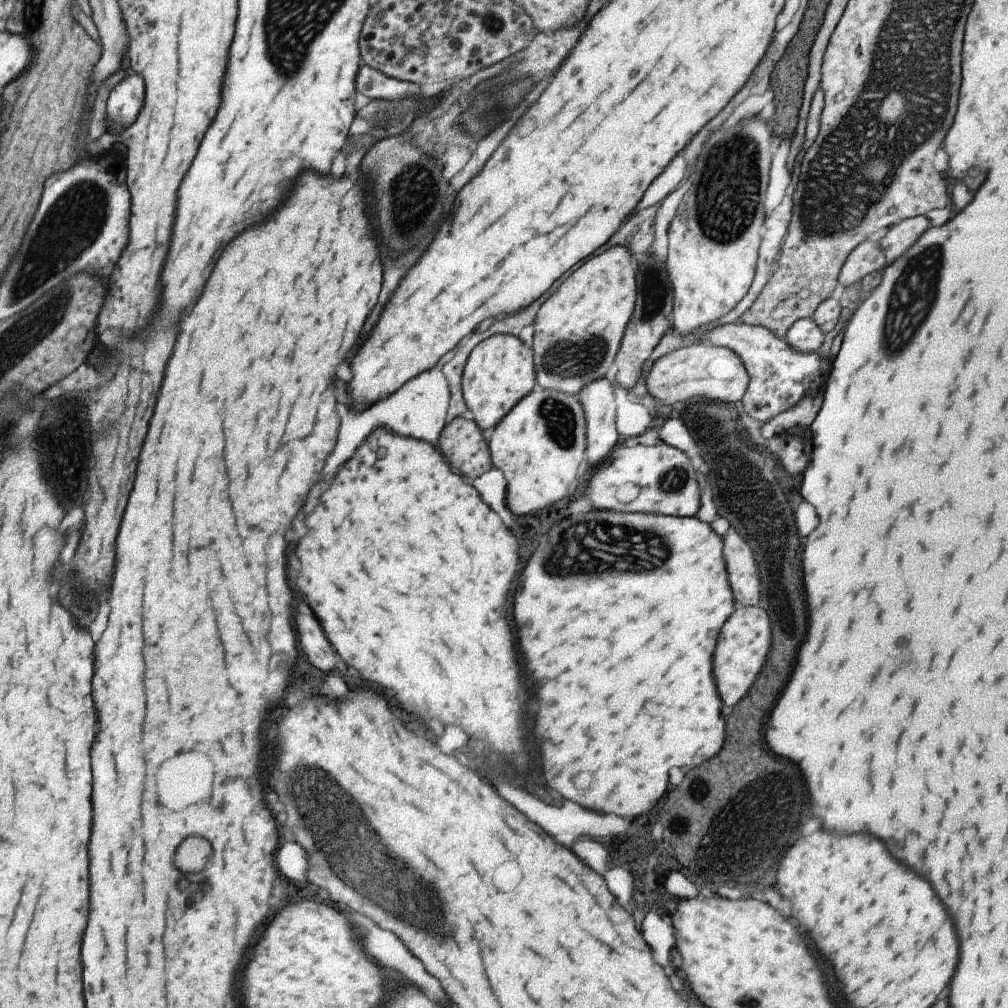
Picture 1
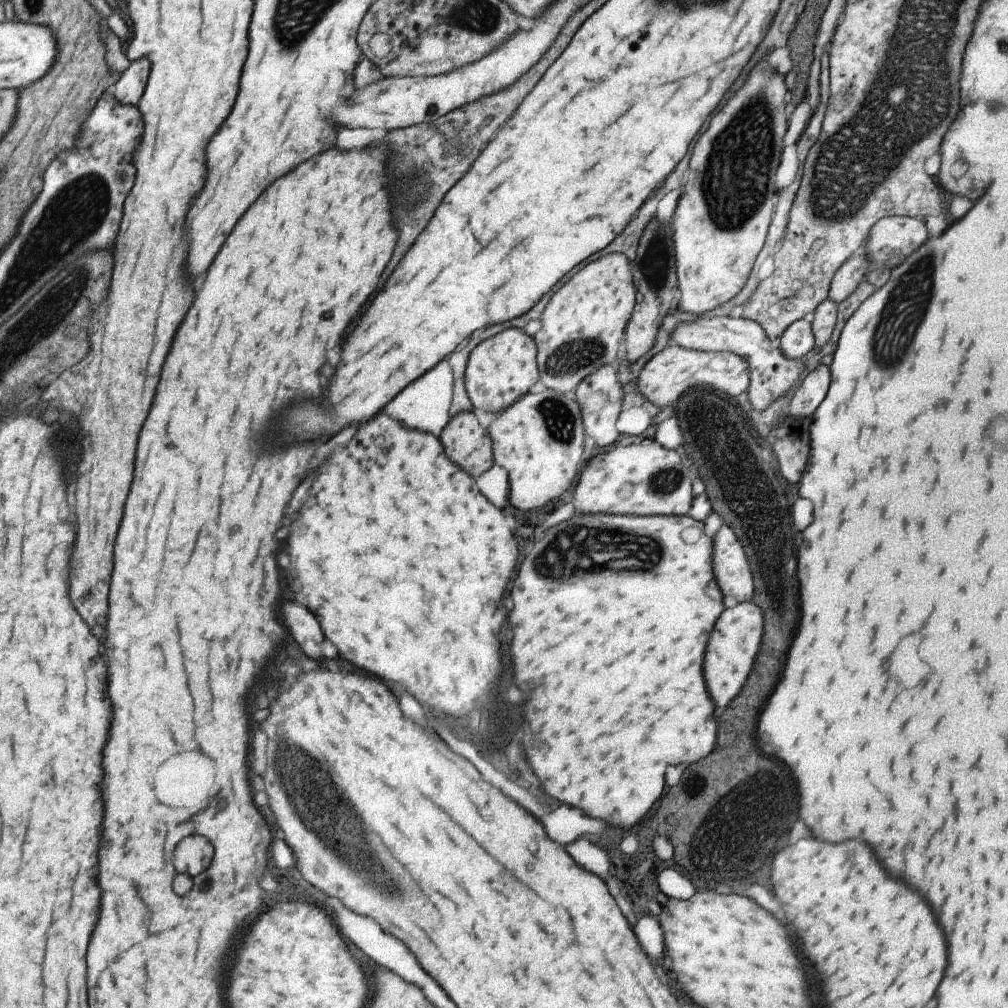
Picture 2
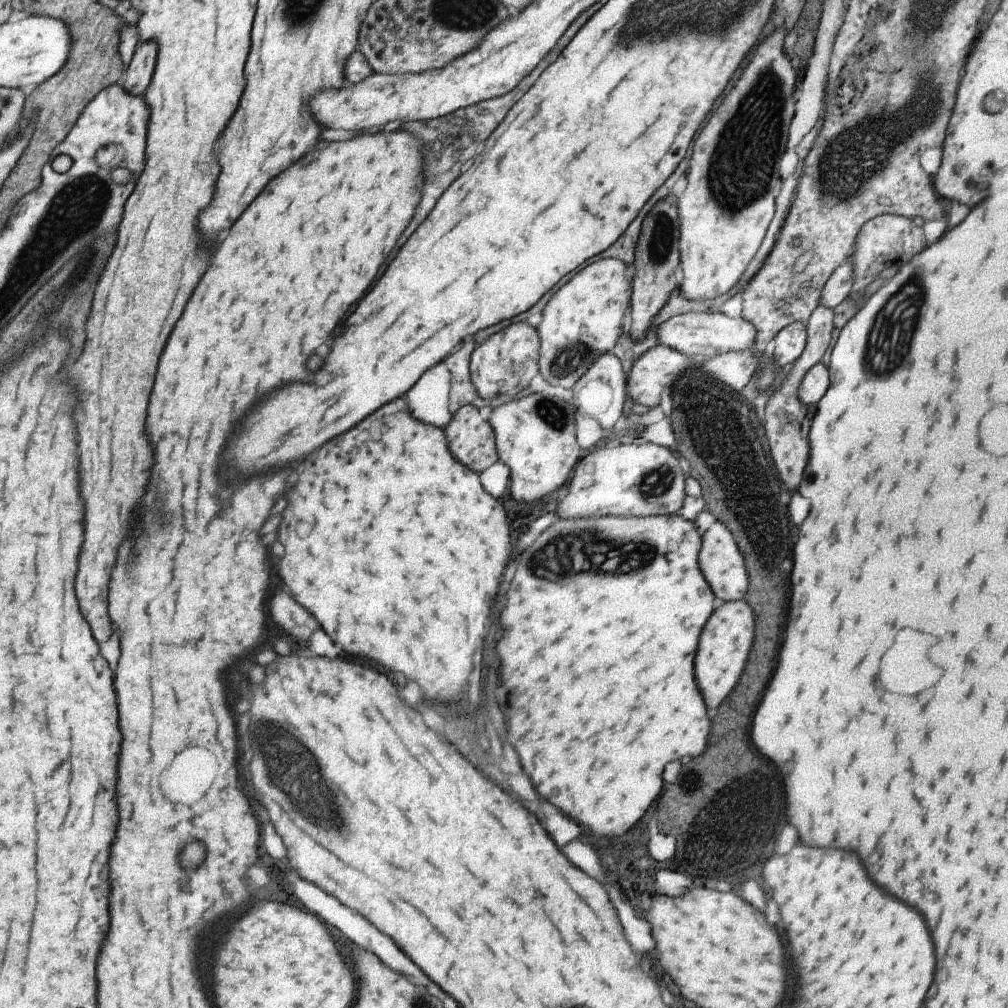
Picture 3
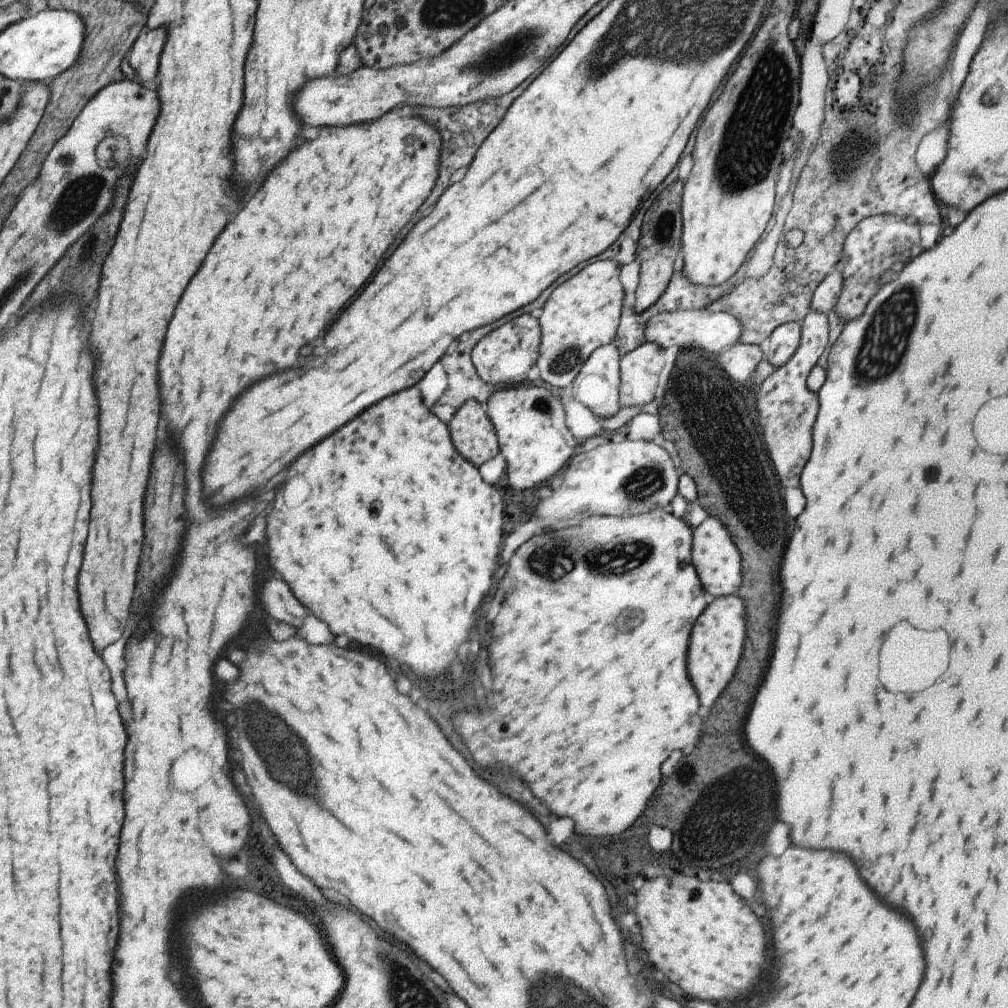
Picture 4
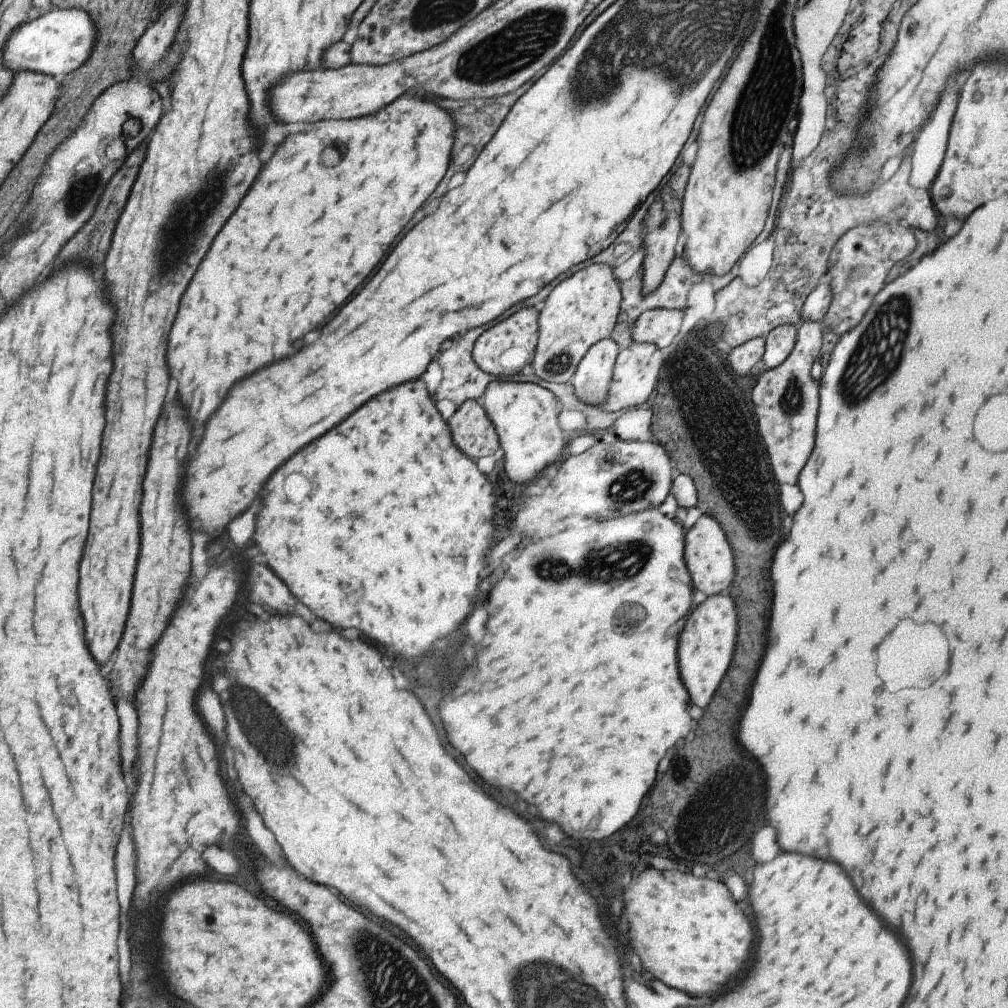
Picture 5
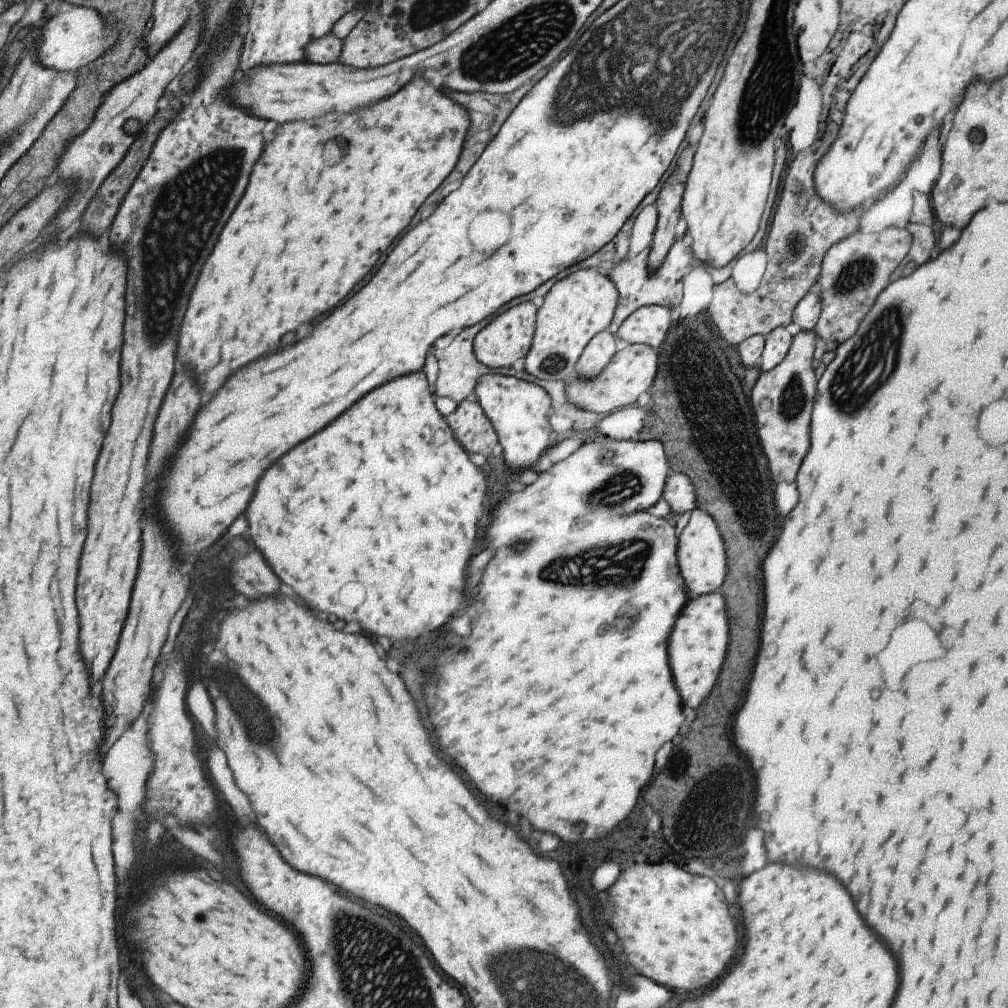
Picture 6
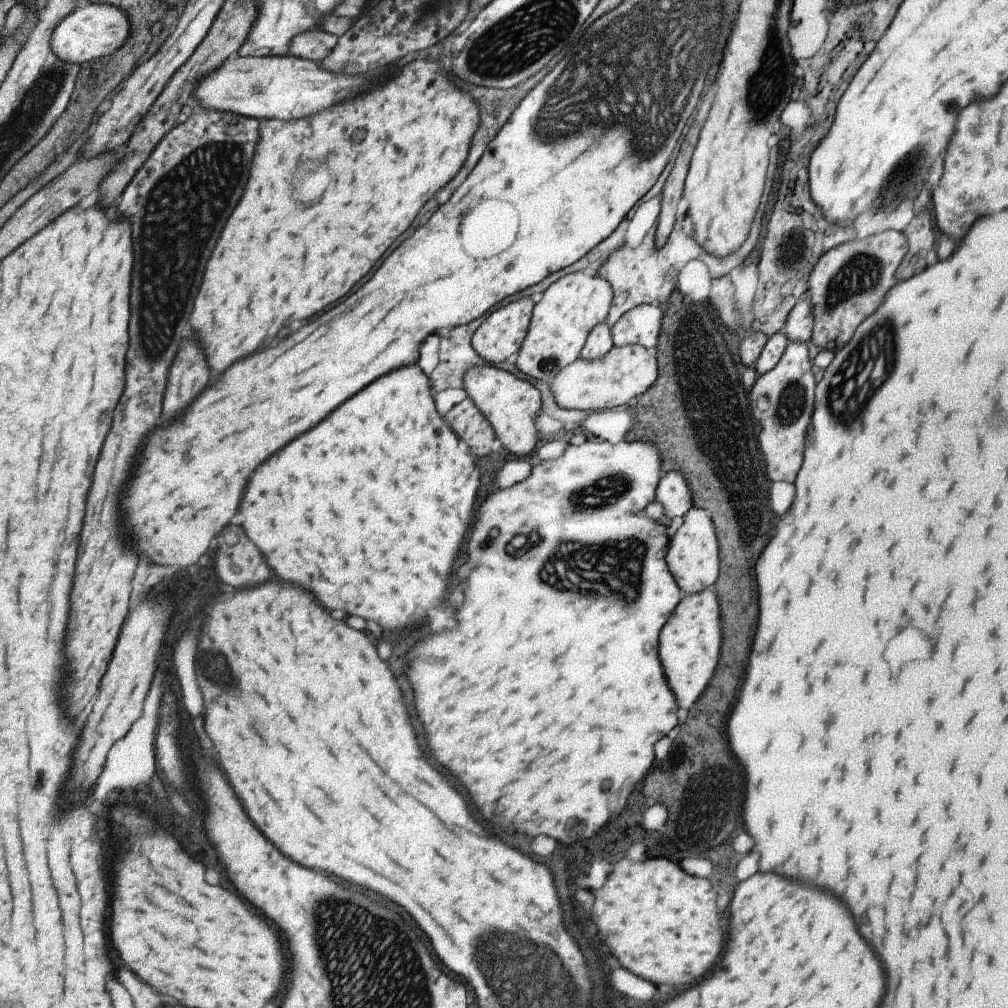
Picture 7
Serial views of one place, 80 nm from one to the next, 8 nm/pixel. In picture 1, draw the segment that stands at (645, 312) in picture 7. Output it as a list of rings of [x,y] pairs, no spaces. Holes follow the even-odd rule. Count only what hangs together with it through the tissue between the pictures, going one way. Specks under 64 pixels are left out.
[[[744,322],[723,323],[715,326],[702,335],[702,339],[695,343],[705,343],[710,347],[723,347],[733,351],[744,364],[746,373],[748,374],[748,383],[741,398],[744,411],[753,419],[767,421],[777,416],[786,408],[793,406],[802,394],[807,391],[821,391],[825,386],[824,382],[830,369],[827,358],[819,358],[815,353],[800,353],[794,351],[787,343],[765,327],[750,325]]]

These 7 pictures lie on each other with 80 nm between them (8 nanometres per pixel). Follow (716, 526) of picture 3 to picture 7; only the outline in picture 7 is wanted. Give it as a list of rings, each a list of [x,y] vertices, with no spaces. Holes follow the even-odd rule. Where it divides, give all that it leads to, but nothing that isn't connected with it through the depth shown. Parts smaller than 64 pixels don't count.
[[[693,506],[682,517],[683,522],[667,544],[665,562],[677,586],[686,595],[712,589],[719,576],[719,542],[712,519],[703,509]]]

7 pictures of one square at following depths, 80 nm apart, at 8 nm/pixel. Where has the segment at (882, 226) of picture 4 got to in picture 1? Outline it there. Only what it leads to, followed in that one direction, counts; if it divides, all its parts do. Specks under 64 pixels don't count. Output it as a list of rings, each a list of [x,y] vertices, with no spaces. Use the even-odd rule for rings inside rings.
[[[924,215],[891,223],[878,240],[877,247],[884,256],[885,265],[897,260],[929,228]]]

